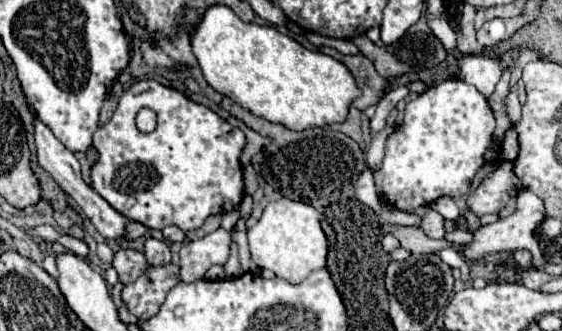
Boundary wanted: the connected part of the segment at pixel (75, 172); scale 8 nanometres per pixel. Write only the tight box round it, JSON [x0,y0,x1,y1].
[36,121,128,239]

